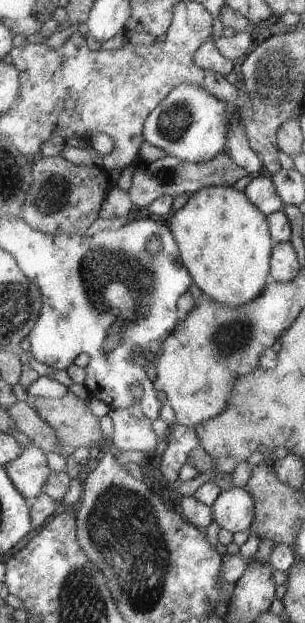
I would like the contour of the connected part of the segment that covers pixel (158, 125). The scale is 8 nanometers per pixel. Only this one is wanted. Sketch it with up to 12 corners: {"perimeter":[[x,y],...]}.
{"perimeter":[[201,84],[174,88],[145,120],[169,157],[228,147],[232,109]]}

